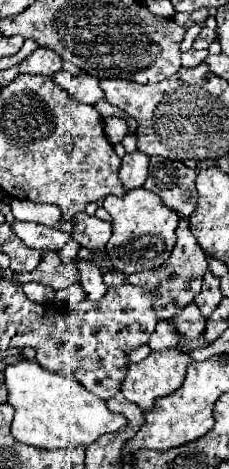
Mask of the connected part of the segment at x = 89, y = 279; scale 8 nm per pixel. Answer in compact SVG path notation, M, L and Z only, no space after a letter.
M83 260L77 262L77 268L79 268L81 286L83 286L83 292L85 292L87 300L91 300L91 302L99 302L99 300L103 298L103 292L107 292L107 286L103 284L101 272L99 272L93 264L83 262Z

